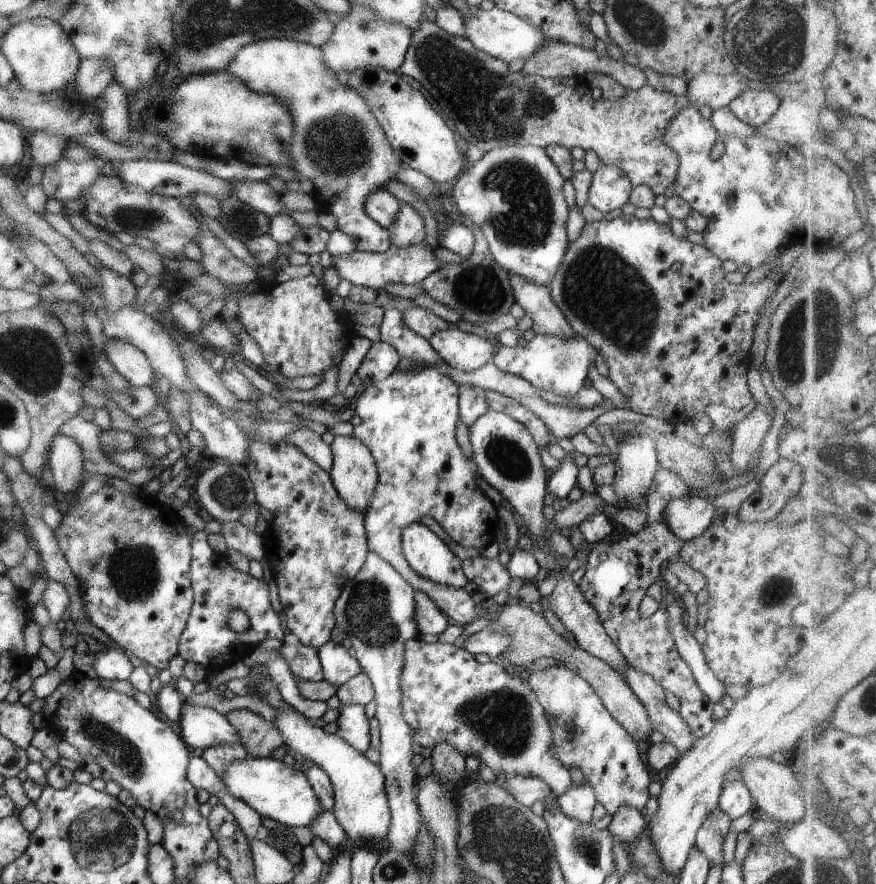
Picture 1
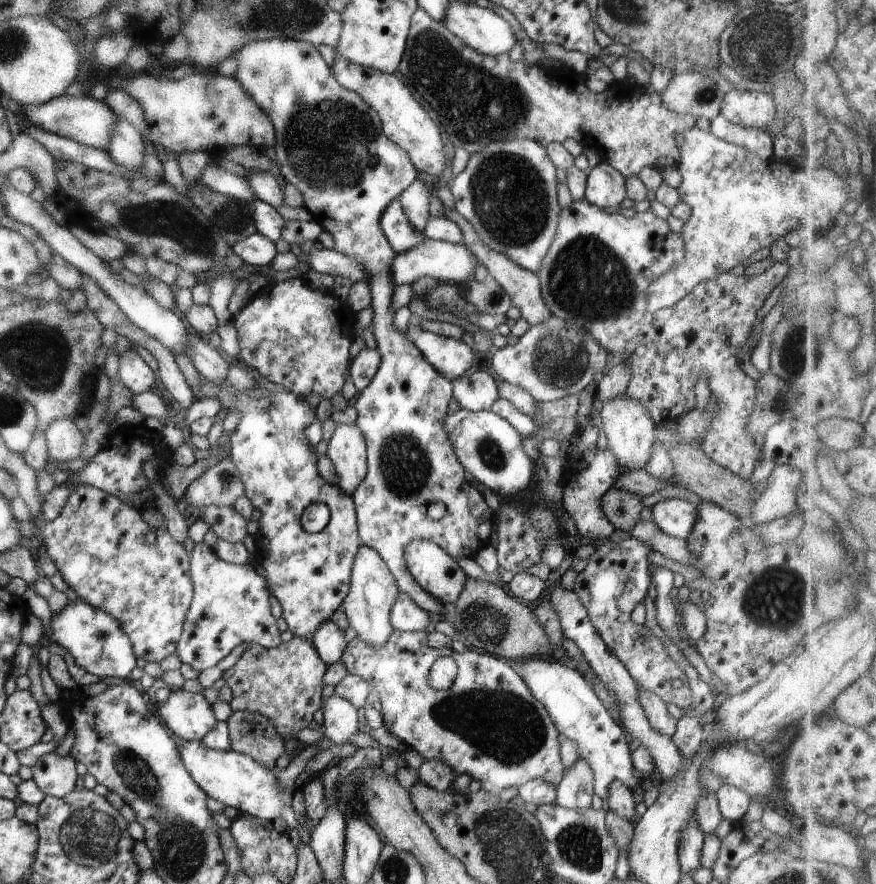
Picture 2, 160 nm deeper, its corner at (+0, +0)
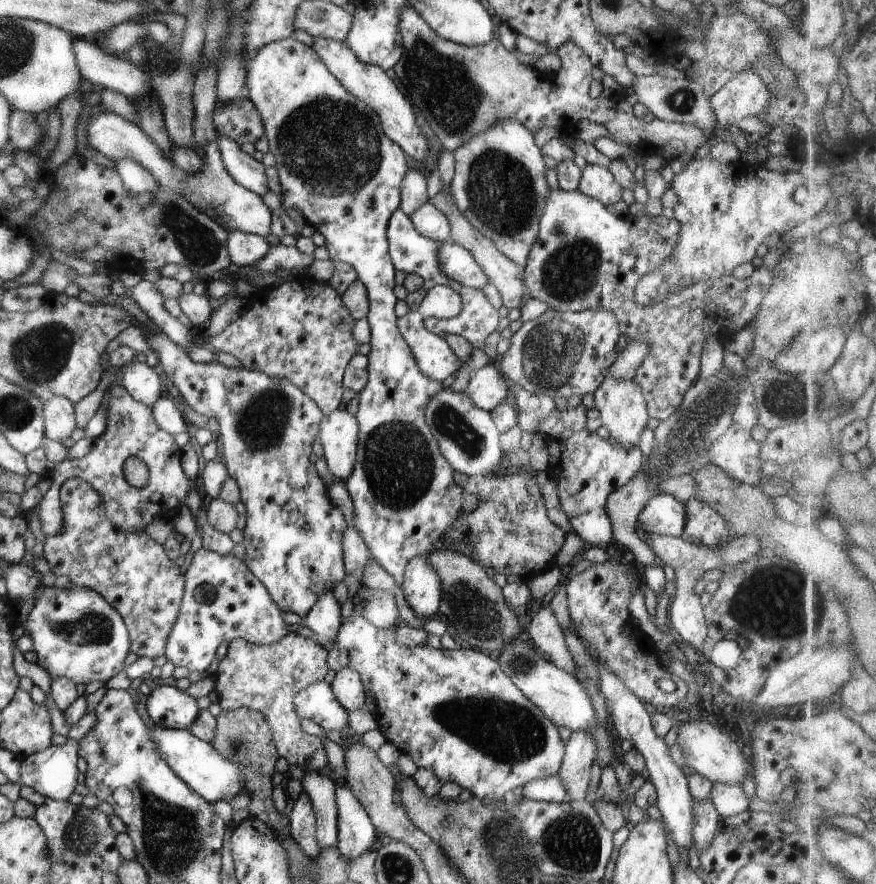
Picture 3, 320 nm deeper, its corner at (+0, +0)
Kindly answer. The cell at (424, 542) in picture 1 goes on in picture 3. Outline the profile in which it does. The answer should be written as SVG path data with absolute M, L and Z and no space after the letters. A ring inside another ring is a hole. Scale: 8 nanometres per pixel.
M418 555L406 565L401 582L401 600L420 617L436 616L442 598L441 580L426 555Z

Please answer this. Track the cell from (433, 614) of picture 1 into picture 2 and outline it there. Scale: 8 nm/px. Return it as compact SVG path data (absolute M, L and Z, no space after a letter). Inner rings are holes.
M398 593L389 616L399 631L424 631L431 621L428 611L418 606L406 593Z

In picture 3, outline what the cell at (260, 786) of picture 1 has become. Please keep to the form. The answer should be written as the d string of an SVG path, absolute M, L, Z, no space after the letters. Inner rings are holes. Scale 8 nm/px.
M151 725L150 734L157 749L161 752L166 764L196 794L214 804L218 800L234 798L243 788L245 774L243 769L223 756L209 743L196 738L188 729L164 728Z

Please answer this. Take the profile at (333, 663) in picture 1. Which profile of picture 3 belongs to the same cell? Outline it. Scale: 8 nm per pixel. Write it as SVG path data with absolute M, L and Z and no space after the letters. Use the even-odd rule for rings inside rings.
M328 591L318 597L310 612L302 619L302 624L315 632L315 640L326 650L330 650L334 646L334 644L330 644L330 641L338 634L342 622L340 611L341 602L332 591Z

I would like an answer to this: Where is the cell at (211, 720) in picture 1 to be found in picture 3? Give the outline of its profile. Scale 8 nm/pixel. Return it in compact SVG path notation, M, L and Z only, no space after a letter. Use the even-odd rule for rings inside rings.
M161 681L146 698L146 712L151 718L151 723L164 728L189 730L196 722L196 717L200 711L196 699L188 696L186 691L175 687L173 682Z

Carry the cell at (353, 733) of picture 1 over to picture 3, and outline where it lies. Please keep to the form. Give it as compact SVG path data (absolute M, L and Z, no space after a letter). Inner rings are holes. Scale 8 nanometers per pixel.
M324 679L298 691L295 710L299 717L313 720L323 730L341 731L349 721L349 711L336 700L331 684Z

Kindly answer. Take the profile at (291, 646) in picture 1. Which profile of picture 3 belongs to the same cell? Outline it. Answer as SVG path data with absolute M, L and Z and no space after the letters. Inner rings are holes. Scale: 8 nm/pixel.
M289 632L284 638L269 645L255 645L244 639L234 639L229 642L224 658L220 660L214 674L215 689L219 692L217 703L221 710L246 707L262 713L271 726L278 756L285 758L289 765L298 766L305 772L329 771L322 737L302 731L302 718L295 710L298 691L326 676L329 669L327 651L317 640L296 632Z

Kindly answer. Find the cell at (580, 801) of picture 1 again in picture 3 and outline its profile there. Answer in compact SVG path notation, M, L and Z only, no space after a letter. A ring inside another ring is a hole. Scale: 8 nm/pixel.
M572 731L565 742L565 753L558 776L562 779L568 798L582 800L590 786L590 767L597 756L594 737L586 731Z

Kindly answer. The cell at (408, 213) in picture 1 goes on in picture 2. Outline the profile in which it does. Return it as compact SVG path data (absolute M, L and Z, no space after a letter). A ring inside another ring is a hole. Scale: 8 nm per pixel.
M418 178L397 196L410 224L421 233L431 217L428 213L430 197L430 188Z

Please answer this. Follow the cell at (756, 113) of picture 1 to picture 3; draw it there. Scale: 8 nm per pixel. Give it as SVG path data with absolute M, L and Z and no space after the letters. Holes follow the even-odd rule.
M748 68L736 73L709 101L721 131L746 116L758 116L772 99L766 83Z

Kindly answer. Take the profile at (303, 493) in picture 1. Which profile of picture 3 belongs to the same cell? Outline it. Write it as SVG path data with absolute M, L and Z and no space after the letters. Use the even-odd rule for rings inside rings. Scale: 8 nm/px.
M140 325L141 329L144 330L145 328L145 332L147 333L147 335L144 336L147 344L156 352L156 356L158 357L159 363L162 364L166 376L168 376L168 378L172 380L172 384L178 388L178 392L180 392L180 396L186 400L186 404L188 404L194 412L198 412L200 416L204 414L206 418L215 418L216 422L220 425L220 430L218 430L217 434L219 444L218 458L224 463L224 466L226 466L229 476L236 480L240 492L240 500L246 507L246 526L242 530L245 538L242 542L245 548L245 556L243 559L245 565L268 589L270 596L282 610L298 614L298 616L301 616L303 619L308 612L310 612L312 605L318 600L318 597L321 597L322 593L327 593L328 591L333 592L333 588L338 582L344 581L345 574L347 573L343 561L341 538L343 537L344 529L350 525L346 522L343 512L330 500L327 486L316 472L314 464L310 462L310 454L312 454L311 446L318 436L319 424L325 414L303 390L294 386L287 378L271 377L263 372L251 371L244 367L229 368L222 363L195 363L190 359L183 348L180 348L164 333L149 325Z

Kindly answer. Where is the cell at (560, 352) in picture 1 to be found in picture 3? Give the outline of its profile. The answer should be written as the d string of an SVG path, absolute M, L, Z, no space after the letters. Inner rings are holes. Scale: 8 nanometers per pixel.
M549 308L542 315L523 322L510 339L510 347L495 362L504 378L515 389L522 388L532 394L545 394L554 398L566 398L573 394L583 397L593 393L602 381L610 376L610 365L619 355L617 347L621 332L614 313L604 309L588 312L570 312Z

